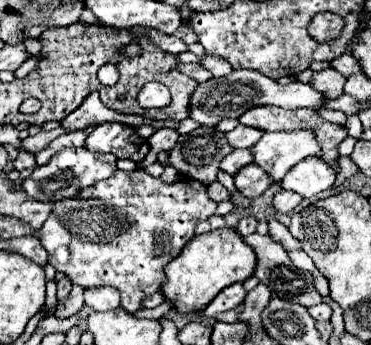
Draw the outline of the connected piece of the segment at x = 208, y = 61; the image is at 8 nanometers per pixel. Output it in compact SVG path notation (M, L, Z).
M205 52L205 54L201 54L199 58L201 58L201 66L207 68L213 76L227 76L227 74L233 70L231 64L227 64L227 60L223 60L223 58L219 58L219 56L209 56L209 54Z

